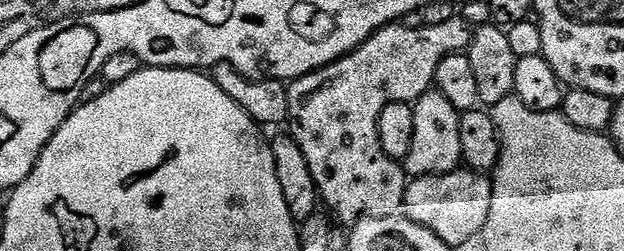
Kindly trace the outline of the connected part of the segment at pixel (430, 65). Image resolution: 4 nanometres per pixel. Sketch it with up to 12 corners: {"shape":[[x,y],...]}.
{"shape":[[463,19],[387,24],[287,85],[287,131],[345,226],[404,207],[378,118],[463,53]]}

